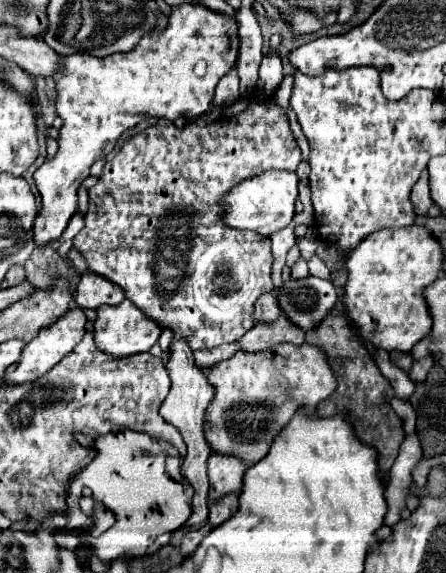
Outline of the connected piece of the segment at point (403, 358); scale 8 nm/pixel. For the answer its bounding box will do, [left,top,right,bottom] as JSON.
[390,351,412,371]

